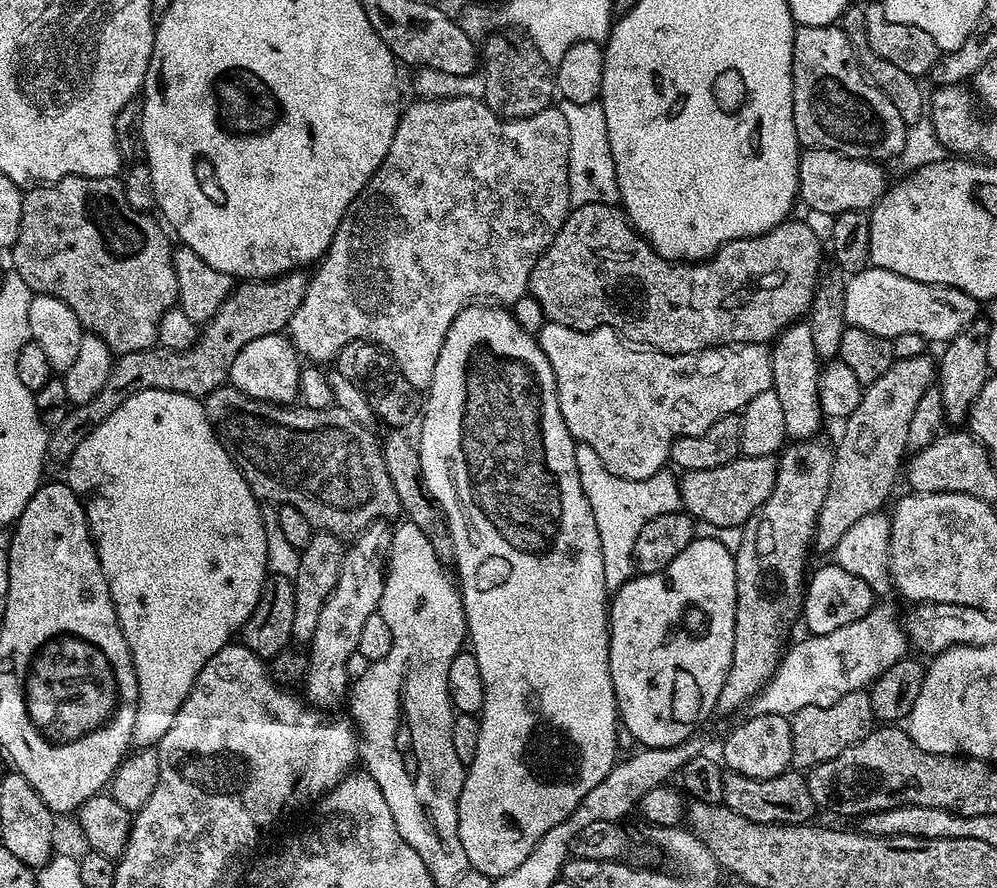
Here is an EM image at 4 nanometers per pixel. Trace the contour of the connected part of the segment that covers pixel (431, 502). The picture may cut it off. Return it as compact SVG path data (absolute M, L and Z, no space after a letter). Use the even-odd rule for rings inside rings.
M388 430L382 436L380 449L386 462L386 472L390 474L390 482L394 482L394 490L398 493L398 502L400 503L401 513L411 523L426 534L430 546L434 546L434 554L437 560L441 562L455 561L454 542L448 529L448 519L444 516L440 504L428 492L428 487L424 484L424 475L422 474L422 462L420 461L419 447L407 435L404 430Z

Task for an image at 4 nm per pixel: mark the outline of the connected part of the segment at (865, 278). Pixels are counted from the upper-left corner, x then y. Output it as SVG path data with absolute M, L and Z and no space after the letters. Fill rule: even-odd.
M863 268L847 277L844 285L847 327L857 327L870 335L891 338L898 334L922 334L925 342L947 342L981 315L981 305L970 294L926 282L914 282L890 270Z

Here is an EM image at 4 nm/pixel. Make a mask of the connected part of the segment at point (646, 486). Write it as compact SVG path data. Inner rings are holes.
M585 444L576 445L576 461L578 462L578 478L582 478L582 490L586 490L590 510L594 510L594 522L598 522L598 538L602 538L602 566L606 570L606 586L609 593L614 594L634 575L632 551L642 526L646 526L646 522L662 514L681 511L680 481L675 475L672 477L668 470L655 472L649 480L618 478L610 474L610 470L606 470L602 458L598 458L598 454L594 454L594 450L590 450L590 446Z

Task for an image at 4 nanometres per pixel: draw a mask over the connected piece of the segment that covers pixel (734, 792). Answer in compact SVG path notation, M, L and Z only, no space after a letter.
M789 770L774 778L746 778L746 774L728 772L722 794L723 807L734 810L734 814L742 814L742 818L755 824L806 824L818 812L805 773L800 770Z

